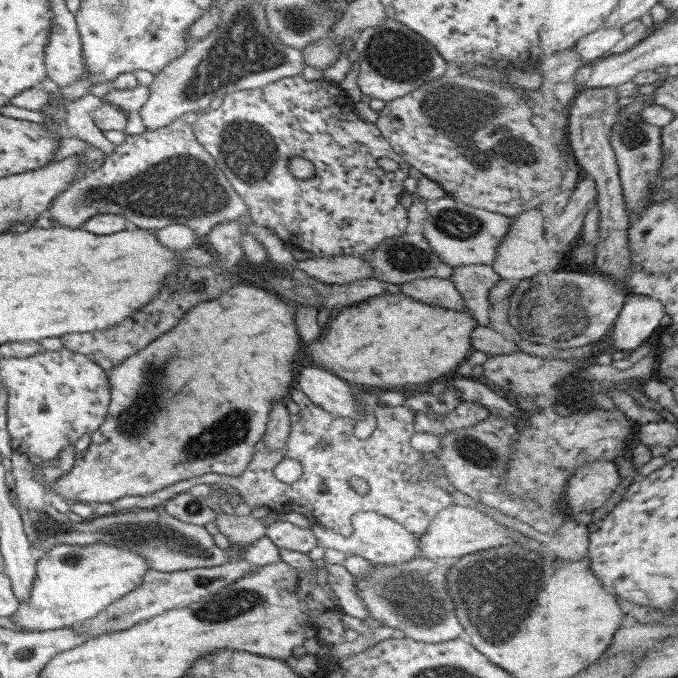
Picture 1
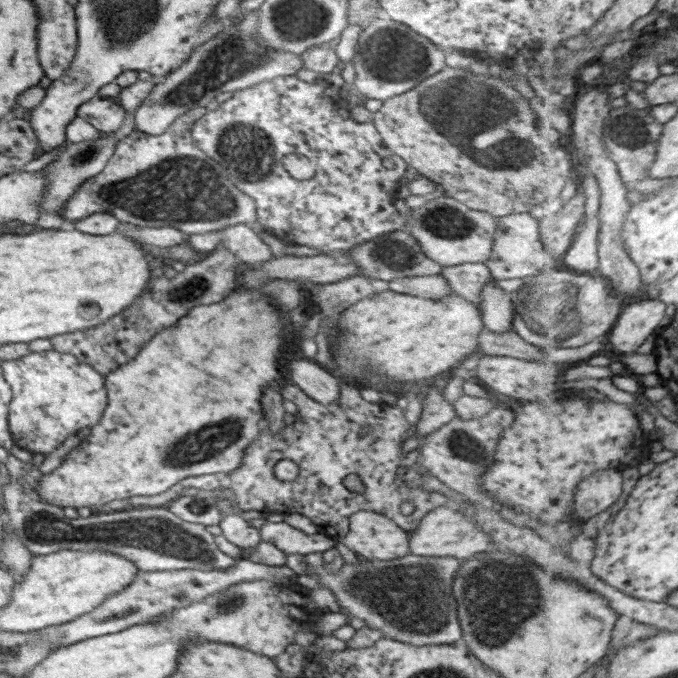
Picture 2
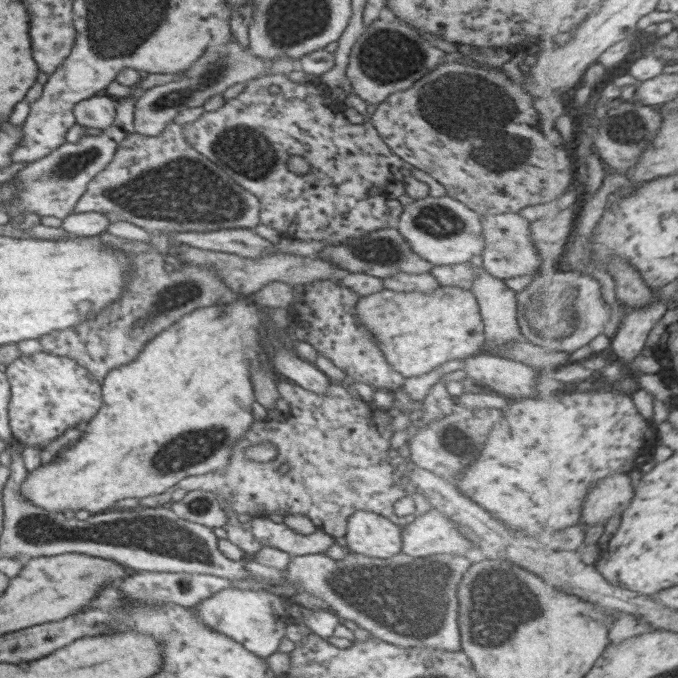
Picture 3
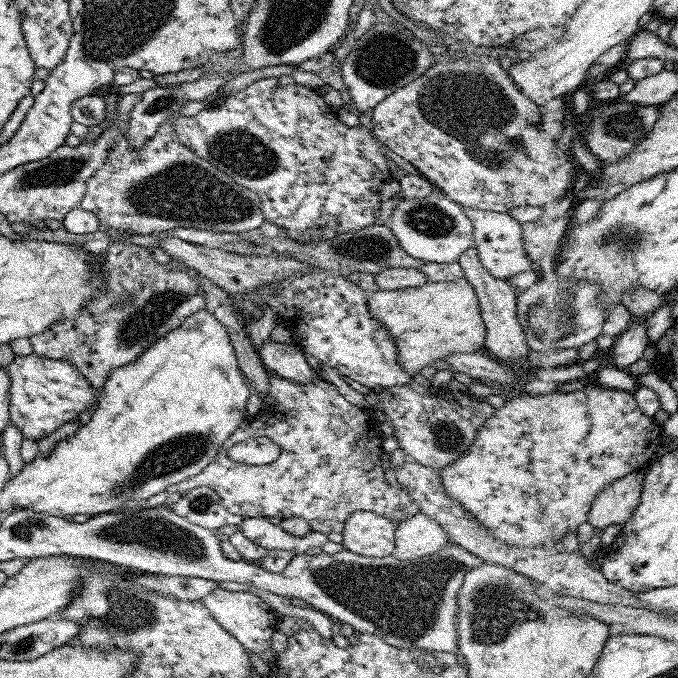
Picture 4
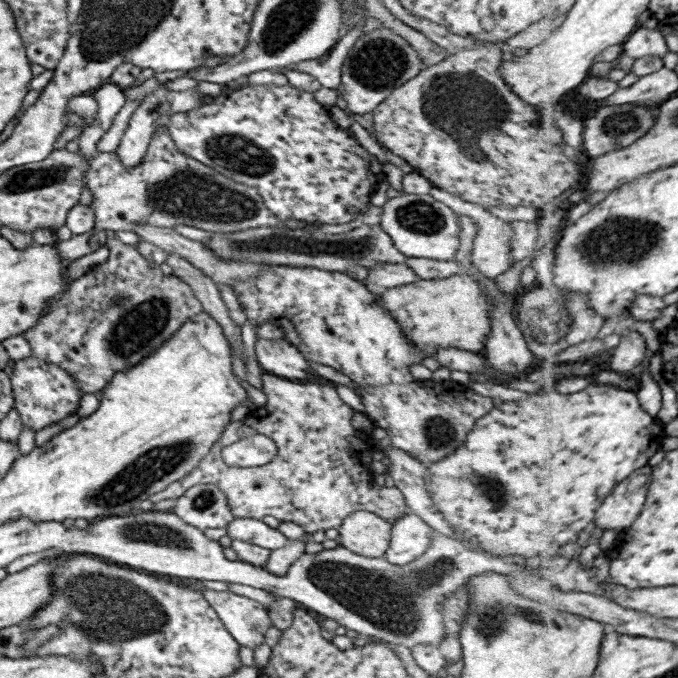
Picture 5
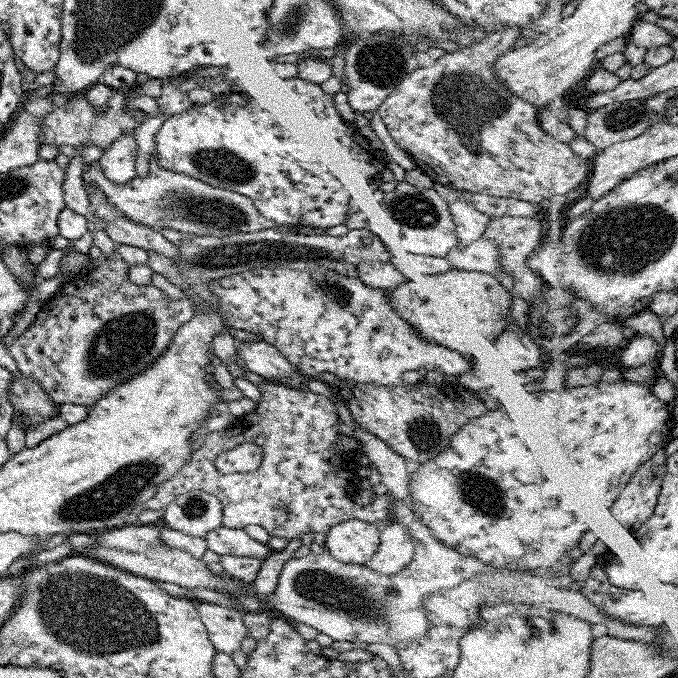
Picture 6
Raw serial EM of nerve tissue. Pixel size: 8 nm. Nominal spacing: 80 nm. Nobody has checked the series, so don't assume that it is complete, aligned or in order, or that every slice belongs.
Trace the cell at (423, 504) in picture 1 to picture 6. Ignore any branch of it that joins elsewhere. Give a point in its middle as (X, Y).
(302, 485)

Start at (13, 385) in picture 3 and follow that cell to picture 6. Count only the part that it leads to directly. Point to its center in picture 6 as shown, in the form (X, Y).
(31, 406)

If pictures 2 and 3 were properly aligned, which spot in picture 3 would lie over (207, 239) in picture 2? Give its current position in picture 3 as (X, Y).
(207, 239)

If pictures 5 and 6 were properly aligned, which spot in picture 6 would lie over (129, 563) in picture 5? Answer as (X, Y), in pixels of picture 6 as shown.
(119, 571)

